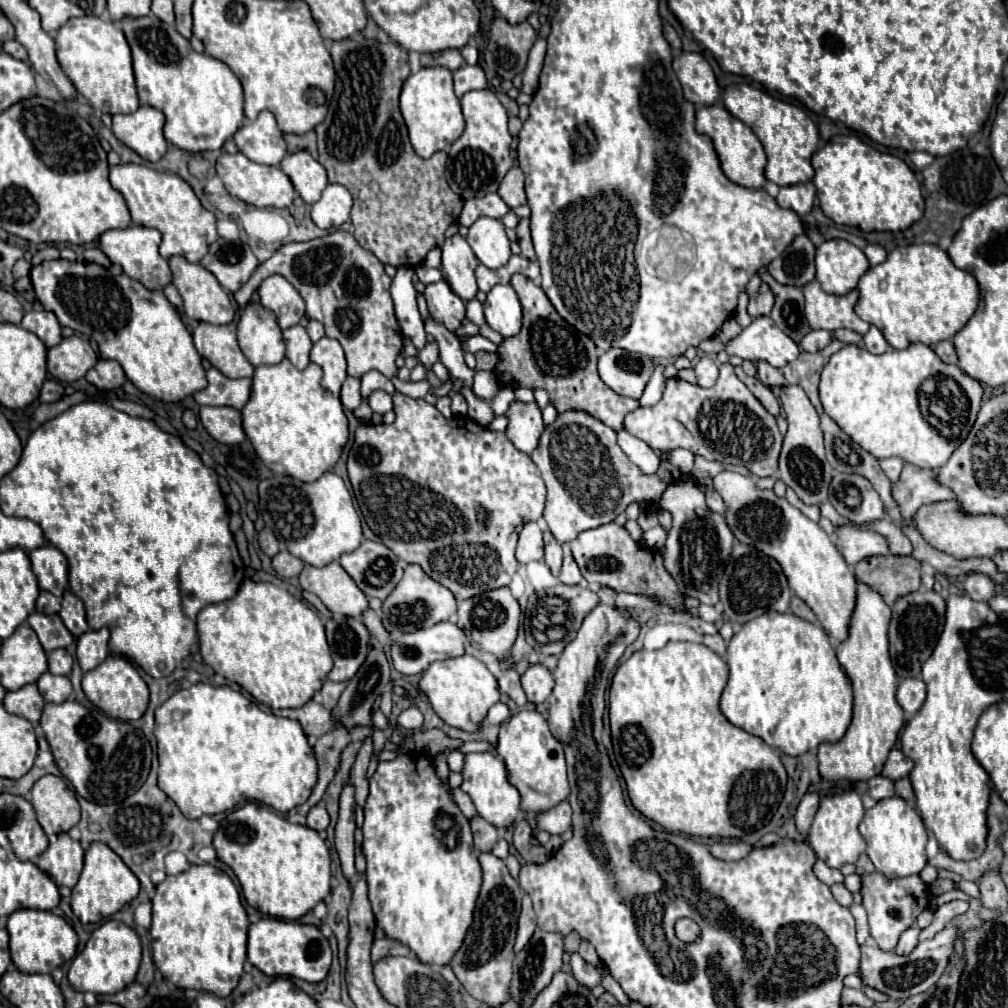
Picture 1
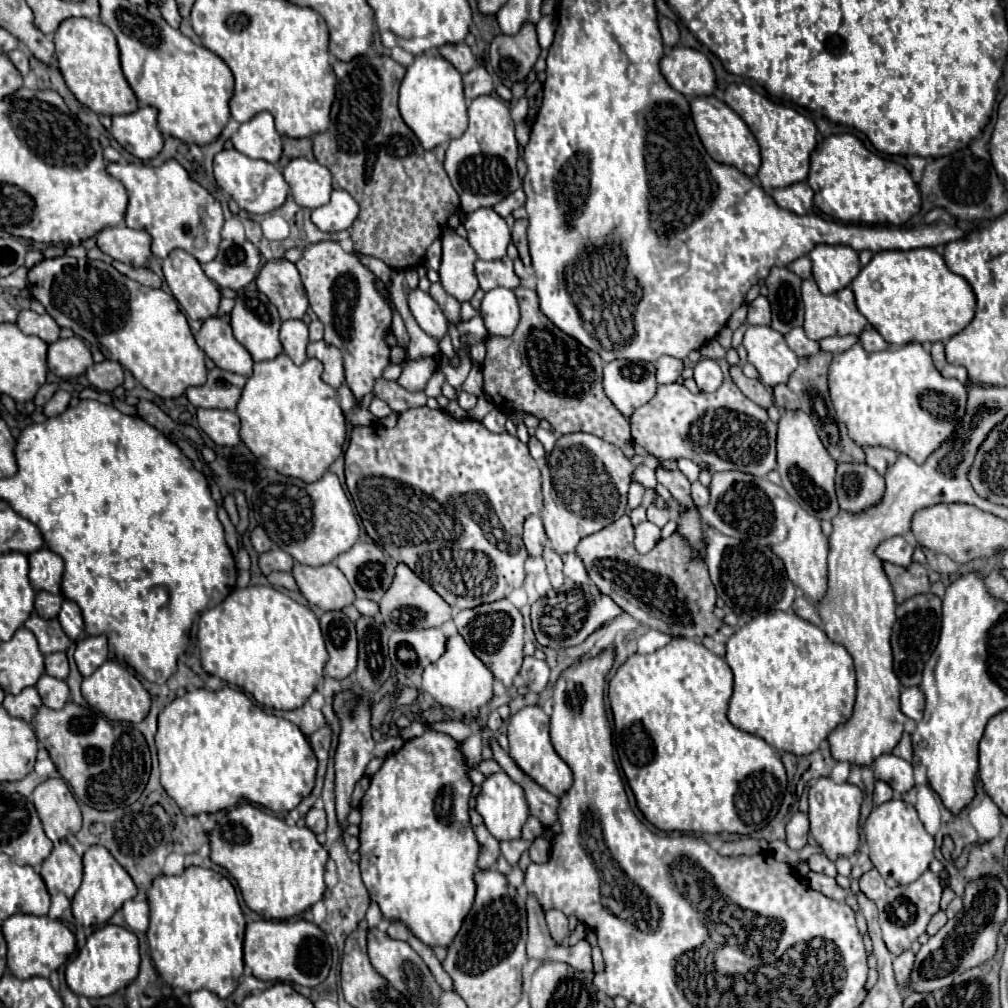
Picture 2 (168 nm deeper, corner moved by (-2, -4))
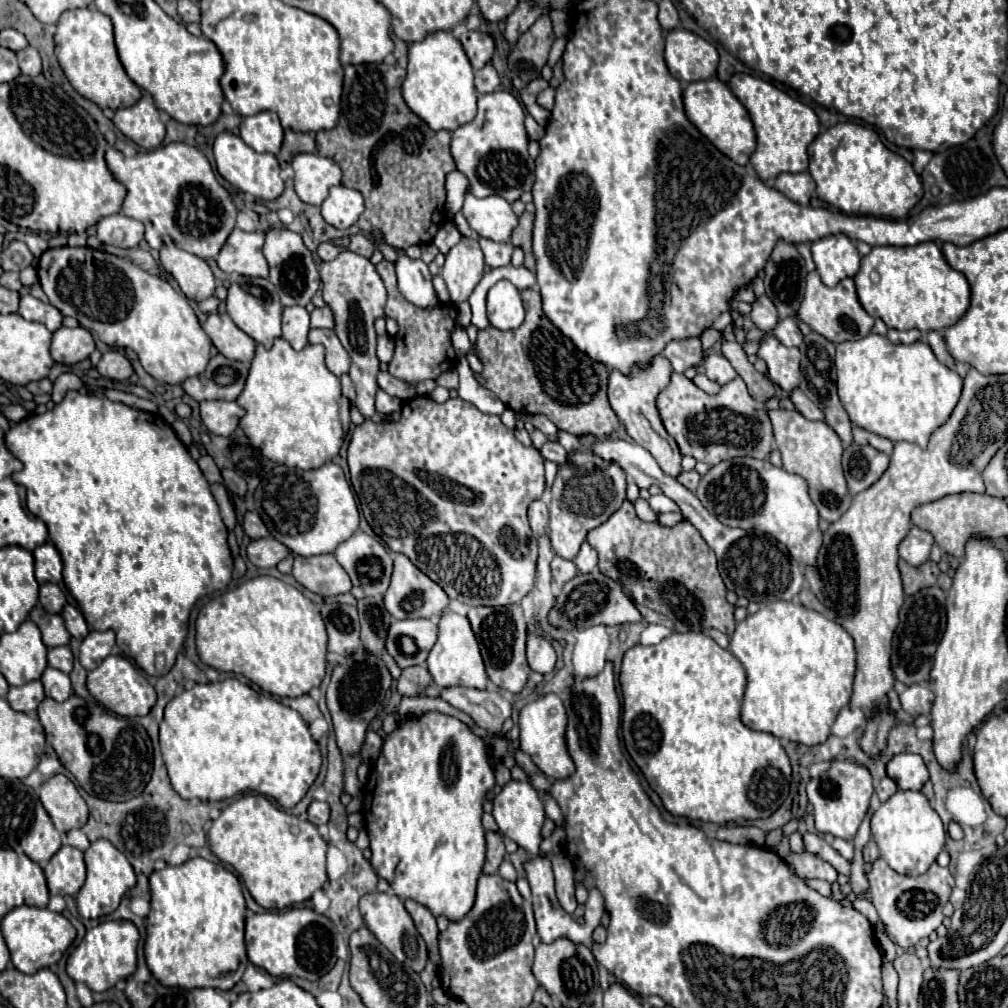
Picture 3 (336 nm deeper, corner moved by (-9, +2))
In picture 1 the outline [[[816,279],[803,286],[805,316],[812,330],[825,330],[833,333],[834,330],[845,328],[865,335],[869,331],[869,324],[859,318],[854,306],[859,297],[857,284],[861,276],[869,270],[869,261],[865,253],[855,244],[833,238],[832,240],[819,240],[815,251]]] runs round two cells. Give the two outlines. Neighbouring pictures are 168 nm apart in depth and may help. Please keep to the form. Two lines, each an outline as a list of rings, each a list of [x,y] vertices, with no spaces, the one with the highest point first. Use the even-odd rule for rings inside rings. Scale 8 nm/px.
[[[833,238],[817,242],[815,268],[822,290],[827,294],[845,295],[856,289],[870,265],[863,250],[855,244]]]
[[[813,281],[803,286],[805,316],[812,330],[834,330],[845,328],[865,335],[869,324],[859,318],[854,306],[859,297],[858,290],[853,289],[845,295],[827,294],[821,289],[819,281]]]

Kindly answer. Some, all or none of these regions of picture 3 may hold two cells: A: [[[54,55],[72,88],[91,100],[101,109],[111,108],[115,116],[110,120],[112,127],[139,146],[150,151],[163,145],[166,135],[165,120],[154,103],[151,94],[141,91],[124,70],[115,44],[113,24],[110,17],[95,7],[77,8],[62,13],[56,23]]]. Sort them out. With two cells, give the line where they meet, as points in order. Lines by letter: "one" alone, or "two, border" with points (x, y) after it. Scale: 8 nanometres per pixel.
A: two, border (142, 92), (140, 97), (131, 105), (118, 107), (114, 110)

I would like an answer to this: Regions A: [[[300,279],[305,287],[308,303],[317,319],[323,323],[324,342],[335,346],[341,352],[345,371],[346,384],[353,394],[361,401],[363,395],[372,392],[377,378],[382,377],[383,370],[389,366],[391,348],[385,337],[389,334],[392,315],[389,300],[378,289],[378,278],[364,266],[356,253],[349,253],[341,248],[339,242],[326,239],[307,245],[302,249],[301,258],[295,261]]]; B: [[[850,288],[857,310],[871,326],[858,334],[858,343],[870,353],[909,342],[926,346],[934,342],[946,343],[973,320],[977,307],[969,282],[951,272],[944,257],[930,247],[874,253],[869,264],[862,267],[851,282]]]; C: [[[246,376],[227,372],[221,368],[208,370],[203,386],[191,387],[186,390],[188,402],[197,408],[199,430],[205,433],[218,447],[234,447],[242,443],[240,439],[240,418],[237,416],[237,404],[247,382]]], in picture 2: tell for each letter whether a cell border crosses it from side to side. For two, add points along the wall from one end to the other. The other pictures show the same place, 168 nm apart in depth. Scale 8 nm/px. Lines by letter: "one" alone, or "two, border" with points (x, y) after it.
A: one
B: two, border (871, 327), (883, 338), (889, 347)
C: two, border (197, 408), (223, 408), (235, 411)

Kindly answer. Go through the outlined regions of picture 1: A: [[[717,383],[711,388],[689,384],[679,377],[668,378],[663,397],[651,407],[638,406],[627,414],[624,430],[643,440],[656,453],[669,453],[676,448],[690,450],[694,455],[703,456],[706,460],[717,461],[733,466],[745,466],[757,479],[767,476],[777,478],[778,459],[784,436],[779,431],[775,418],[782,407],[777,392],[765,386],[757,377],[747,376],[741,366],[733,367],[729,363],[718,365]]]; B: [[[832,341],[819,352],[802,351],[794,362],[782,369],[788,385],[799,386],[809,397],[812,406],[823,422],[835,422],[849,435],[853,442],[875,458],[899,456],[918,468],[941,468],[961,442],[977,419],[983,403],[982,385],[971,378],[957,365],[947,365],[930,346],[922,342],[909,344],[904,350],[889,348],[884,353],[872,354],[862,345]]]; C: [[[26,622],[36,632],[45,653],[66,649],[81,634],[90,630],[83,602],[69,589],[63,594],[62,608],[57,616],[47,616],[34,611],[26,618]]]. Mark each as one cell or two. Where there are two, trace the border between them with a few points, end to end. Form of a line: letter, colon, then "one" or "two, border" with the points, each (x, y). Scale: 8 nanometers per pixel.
A: two, border (734, 367), (733, 371), (738, 379), (768, 411), (776, 416)
B: two, border (843, 346), (828, 359), (820, 371), (817, 389), (823, 410), (834, 420)
C: two, border (57, 615), (66, 627), (74, 639)

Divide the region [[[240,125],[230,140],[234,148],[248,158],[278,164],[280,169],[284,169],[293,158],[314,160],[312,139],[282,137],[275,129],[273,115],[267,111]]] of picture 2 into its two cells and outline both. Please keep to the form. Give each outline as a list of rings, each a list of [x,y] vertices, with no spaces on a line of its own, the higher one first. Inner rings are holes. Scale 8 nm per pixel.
[[[260,112],[249,122],[241,123],[230,137],[234,148],[248,158],[265,160],[273,165],[282,155],[282,135],[275,129],[273,115]]]
[[[282,137],[282,155],[279,159],[278,166],[284,169],[293,158],[307,158],[314,160],[314,151],[312,150],[312,139],[310,138],[288,138]]]

